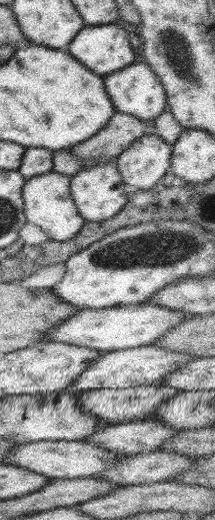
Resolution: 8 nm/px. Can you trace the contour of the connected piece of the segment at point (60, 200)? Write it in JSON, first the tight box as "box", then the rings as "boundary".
{"box":[22,172,85,241],"boundary":[[[47,172],[25,180],[22,187],[24,214],[27,222],[40,227],[49,239],[57,241],[72,240],[83,225],[85,218],[79,214],[77,204],[71,197],[70,176],[59,172]]]}

